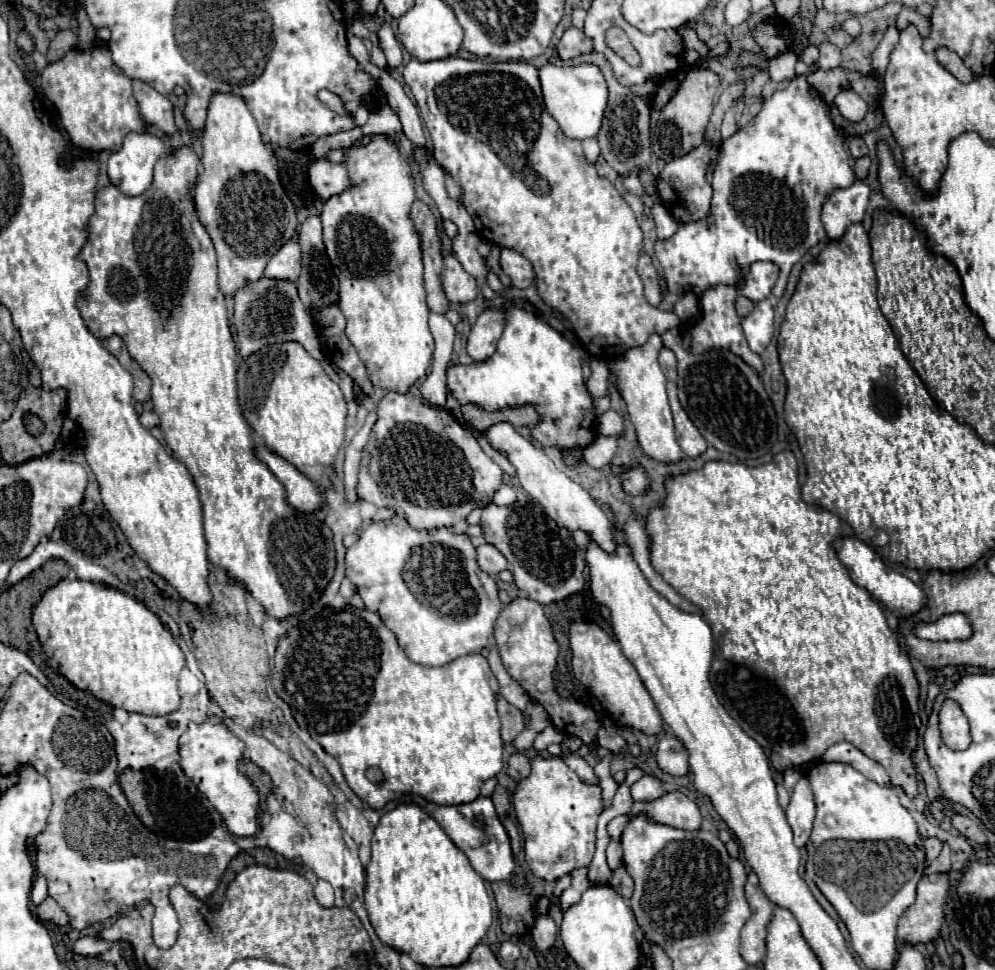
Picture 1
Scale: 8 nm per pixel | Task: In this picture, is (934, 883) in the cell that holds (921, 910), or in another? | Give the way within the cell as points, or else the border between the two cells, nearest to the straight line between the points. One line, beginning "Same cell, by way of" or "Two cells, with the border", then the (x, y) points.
Same cell, by way of (922, 896)

